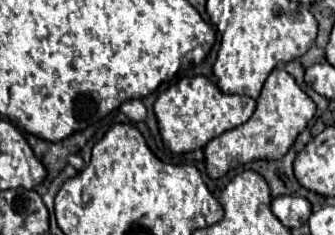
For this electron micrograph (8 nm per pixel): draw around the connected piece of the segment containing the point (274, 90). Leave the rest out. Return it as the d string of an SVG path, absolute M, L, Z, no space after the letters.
M283 67L273 69L273 73L267 77L263 85L261 95L257 97L257 109L253 117L247 123L231 131L225 131L223 135L207 143L205 147L207 175L211 179L219 179L237 163L245 165L257 159L281 159L293 145L295 137L313 119L313 115L315 115L315 103L309 99L309 95L295 83L295 79Z

